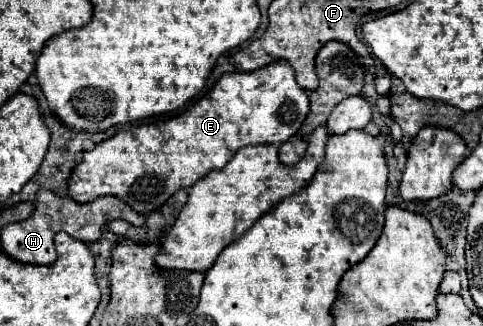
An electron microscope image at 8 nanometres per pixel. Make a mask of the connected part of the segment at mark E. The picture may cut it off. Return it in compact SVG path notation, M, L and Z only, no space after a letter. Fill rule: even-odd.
M275 61L257 71L225 73L207 95L203 95L183 113L159 123L133 125L129 129L119 131L111 139L99 143L95 149L85 151L83 153L85 159L73 169L69 181L69 195L77 203L89 203L95 201L97 197L115 195L121 197L125 203L129 203L137 213L149 215L181 187L191 187L207 173L215 169L223 169L237 153L237 149L247 145L261 145L261 143L269 143L277 147L283 145L289 137L293 137L293 133L297 133L307 113L309 113L309 95L305 89L297 85L293 67L287 61Z

